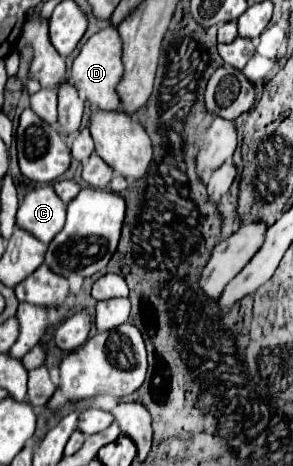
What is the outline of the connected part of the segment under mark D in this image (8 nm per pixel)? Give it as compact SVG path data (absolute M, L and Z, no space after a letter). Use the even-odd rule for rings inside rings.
M105 27L87 39L79 55L75 57L73 69L67 77L67 81L77 87L83 99L87 99L91 105L97 105L99 109L105 109L105 111L117 111L121 107L121 99L117 95L117 83L121 81L121 75L123 75L121 51L123 51L123 43L117 27Z

